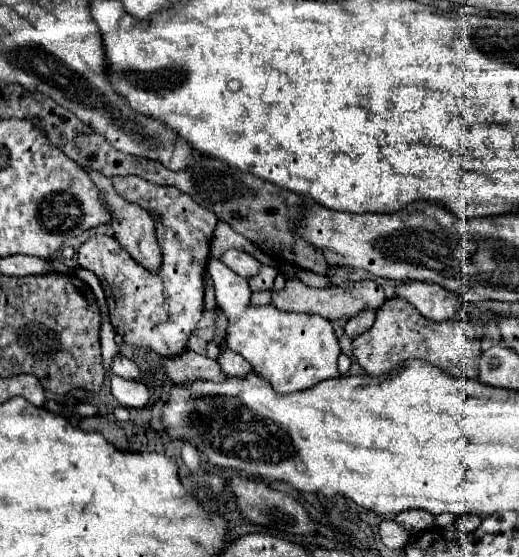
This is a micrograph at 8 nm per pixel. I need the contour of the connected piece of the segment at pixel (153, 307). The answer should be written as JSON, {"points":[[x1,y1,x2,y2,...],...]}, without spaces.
{"points":[[116,176,114,186,130,202,148,208,148,212,160,212,156,230,160,234,158,242,164,254,162,270,158,274,144,270,114,237,99,234,78,248,78,264,100,278,110,308,110,322,114,330,122,334,124,342,130,346,144,346,160,356,172,358,180,350,188,350,188,338,202,316,202,278,218,218,214,212,204,210,188,194,172,186,150,184,138,176]]}

